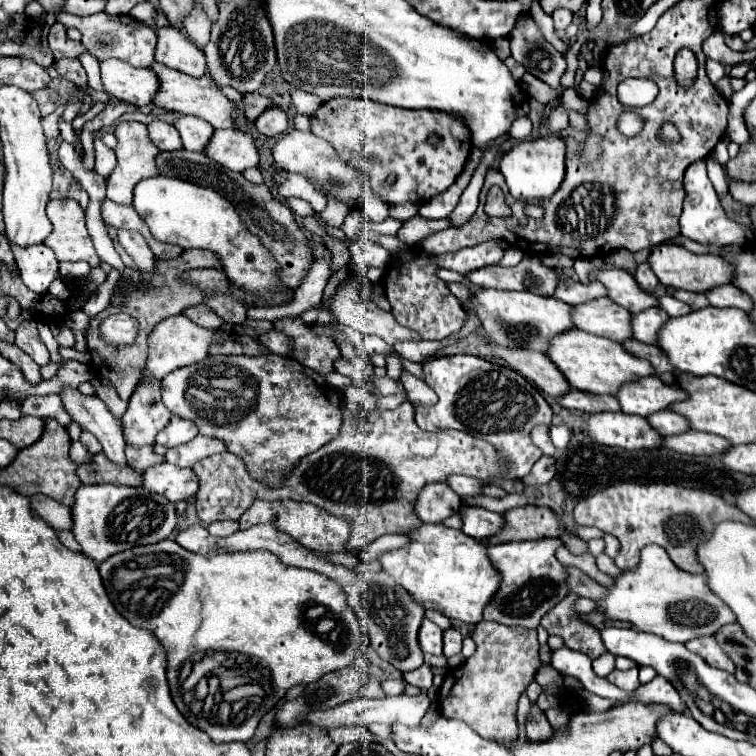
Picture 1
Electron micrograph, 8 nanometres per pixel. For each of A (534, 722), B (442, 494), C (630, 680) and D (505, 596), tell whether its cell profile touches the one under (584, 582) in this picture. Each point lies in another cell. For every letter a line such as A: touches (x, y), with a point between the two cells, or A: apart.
A: apart
B: apart
C: apart
D: touches (565, 580)

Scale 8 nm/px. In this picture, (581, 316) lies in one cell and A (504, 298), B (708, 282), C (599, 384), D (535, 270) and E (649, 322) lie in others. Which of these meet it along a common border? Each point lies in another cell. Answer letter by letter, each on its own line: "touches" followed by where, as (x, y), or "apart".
A: touches (572, 317)
B: apart
C: touches (598, 334)
D: apart
E: touches (631, 326)

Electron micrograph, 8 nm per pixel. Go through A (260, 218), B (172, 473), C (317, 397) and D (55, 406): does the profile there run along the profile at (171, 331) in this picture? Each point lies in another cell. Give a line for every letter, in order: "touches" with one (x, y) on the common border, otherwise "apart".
A: apart
B: apart
C: touches (184, 366)
D: apart

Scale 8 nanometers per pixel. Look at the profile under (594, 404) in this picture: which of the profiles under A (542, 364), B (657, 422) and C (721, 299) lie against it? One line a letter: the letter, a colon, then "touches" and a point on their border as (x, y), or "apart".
A: touches (564, 394)
B: apart
C: apart

